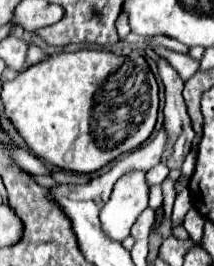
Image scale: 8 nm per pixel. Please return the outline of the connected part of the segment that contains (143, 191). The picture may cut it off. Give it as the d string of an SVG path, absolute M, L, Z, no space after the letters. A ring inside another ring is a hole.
M127 172L113 188L113 194L101 210L101 224L113 240L125 240L137 216L149 206L149 184L145 172Z

